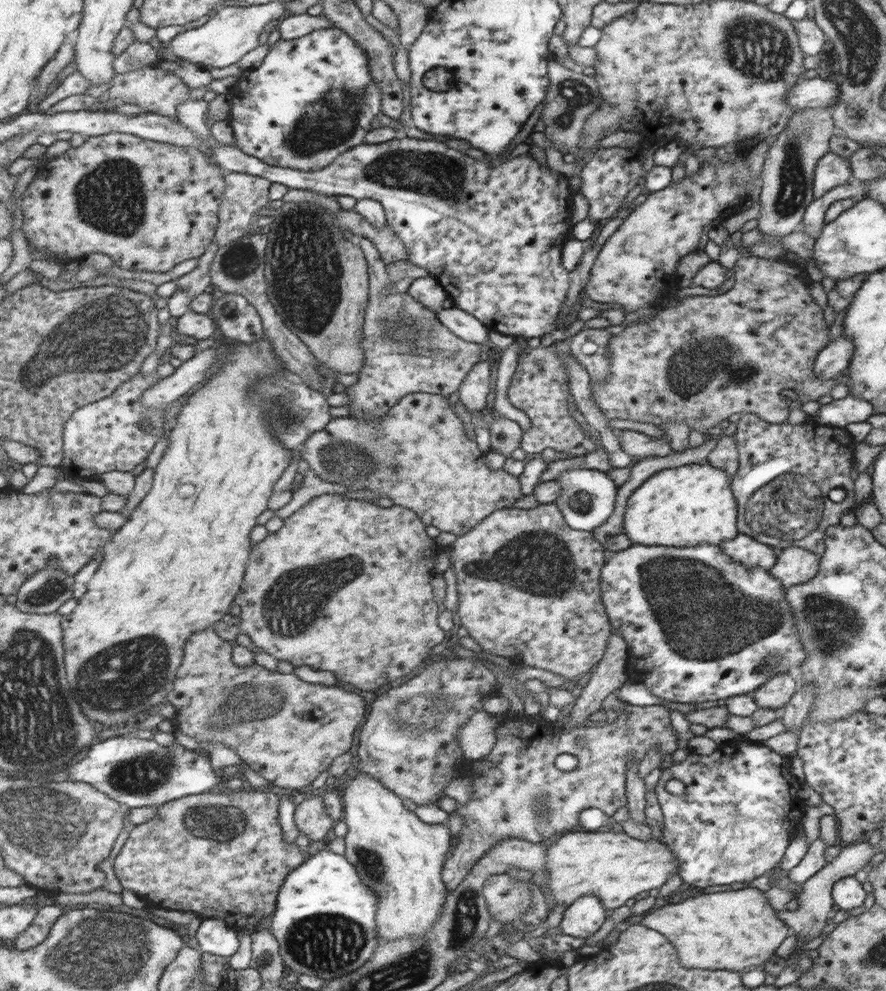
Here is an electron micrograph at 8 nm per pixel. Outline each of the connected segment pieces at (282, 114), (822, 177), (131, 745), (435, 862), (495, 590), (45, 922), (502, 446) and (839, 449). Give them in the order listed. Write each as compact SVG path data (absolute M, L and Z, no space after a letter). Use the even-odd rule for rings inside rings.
M321 28L315 30L307 36L294 40L279 39L271 46L268 56L259 68L248 71L243 74L235 84L235 86L227 93L228 101L232 105L230 112L230 123L232 124L235 134L236 146L243 152L264 160L271 166L279 166L283 168L293 168L305 172L315 172L322 168L327 168L339 155L350 150L355 146L365 143L367 134L371 132L371 122L375 120L375 116L382 112L382 90L379 83L374 80L371 75L371 59L367 55L367 51L359 44L351 35L345 33L341 28Z
M827 152L814 168L814 198L820 198L835 187L848 184L851 178L850 162L832 152Z
M121 736L95 744L85 754L87 758L71 766L68 778L74 782L92 784L131 809L161 807L189 795L211 791L219 784L217 770L213 770L213 766L195 766L195 752L187 750L176 741L165 747L154 739Z
M358 771L352 776L352 779L346 779L349 774L344 774L343 778L345 782L340 787L344 788L342 792L342 799L344 802L344 822L348 825L348 832L345 836L345 855L354 864L358 870L361 870L363 874L363 880L367 880L367 884L371 884L371 888L375 888L383 900L383 908L379 908L379 934L387 940L395 940L399 936L422 937L431 927L434 926L434 920L438 919L439 911L442 910L442 904L445 903L446 896L449 892L446 892L445 882L441 882L441 866L445 866L443 862L446 862L445 856L449 852L449 830L447 825L444 824L430 824L417 820L417 816L413 812L405 810L403 808L404 800L393 789L387 788L379 779L368 775L366 772Z
M555 502L548 504L537 504L530 510L519 510L519 508L505 508L499 511L491 512L481 523L471 527L465 534L459 535L451 544L449 552L449 564L455 575L455 588L457 591L458 606L454 613L456 627L463 627L468 632L468 636L480 646L483 652L489 652L497 656L504 656L508 659L513 656L523 656L525 654L535 654L535 658L543 660L545 666L537 666L543 670L549 670L553 674L558 674L567 678L567 676L579 676L587 672L591 666L599 662L599 658L606 652L606 644L611 635L609 618L605 615L605 609L600 601L599 592L599 571L605 564L606 553L591 531L580 531L569 528L563 521L563 516L559 513L559 508Z
M53 902L41 905L34 923L14 940L15 946L19 950L27 950L41 944L49 936L57 919L63 916L66 911L63 906Z
M503 416L495 417L488 424L490 450L509 457L512 450L520 446L521 428L515 421Z
M742 413L735 425L732 437L738 451L738 470L730 478L730 485L738 502L738 532L779 548L779 552L795 546L815 553L820 558L825 551L823 538L826 528L840 525L841 514L854 511L859 505L853 500L854 482L849 475L853 466L852 448L855 442L844 428L825 426L814 421L796 425L771 424L754 414ZM833 488L845 492L842 502L836 504L828 499L827 494Z

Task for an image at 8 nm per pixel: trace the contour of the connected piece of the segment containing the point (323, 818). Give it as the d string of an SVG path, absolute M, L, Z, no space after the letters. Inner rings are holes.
M324 790L315 797L305 799L296 808L295 822L300 832L311 840L328 840L336 824L336 820L333 820L327 812L323 795Z

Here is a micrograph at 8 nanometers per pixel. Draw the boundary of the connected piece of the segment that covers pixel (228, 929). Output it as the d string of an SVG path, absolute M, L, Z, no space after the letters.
M202 919L195 938L202 953L231 957L239 950L237 929L223 919Z

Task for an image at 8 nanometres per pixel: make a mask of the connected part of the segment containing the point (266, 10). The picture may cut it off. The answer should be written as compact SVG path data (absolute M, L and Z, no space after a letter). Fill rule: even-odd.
M269 2L260 6L239 7L230 3L217 9L210 19L198 28L178 34L169 44L154 43L159 56L169 52L194 65L205 68L225 68L231 64L237 65L245 55L259 47L259 38L263 36L265 26L269 22L281 21L288 16L285 2Z

